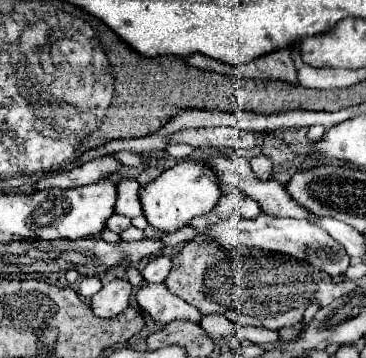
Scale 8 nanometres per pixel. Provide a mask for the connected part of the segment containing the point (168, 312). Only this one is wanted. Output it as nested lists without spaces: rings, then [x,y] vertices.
[[[143,281],[143,285],[135,293],[135,299],[137,305],[145,313],[149,313],[151,319],[159,323],[171,323],[171,321],[189,321],[195,325],[201,323],[199,311],[189,303],[181,301],[179,297],[171,295],[163,283],[157,285],[157,283]]]

